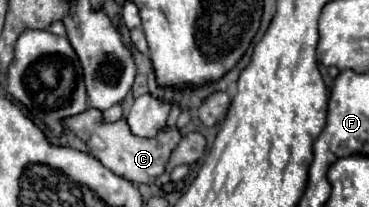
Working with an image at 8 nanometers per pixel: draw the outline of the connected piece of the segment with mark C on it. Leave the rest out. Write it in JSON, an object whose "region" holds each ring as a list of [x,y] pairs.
{"region":[[[88,109],[80,115],[66,119],[66,127],[72,133],[76,133],[82,141],[86,141],[90,153],[104,167],[108,167],[112,173],[132,181],[134,185],[154,183],[156,177],[164,173],[168,159],[170,159],[172,151],[176,149],[176,143],[180,143],[180,139],[182,139],[182,135],[176,131],[176,127],[172,127],[170,131],[160,131],[152,139],[140,139],[130,133],[130,127],[126,125],[124,119],[116,121],[116,123],[102,123],[102,113],[98,109]]]}

